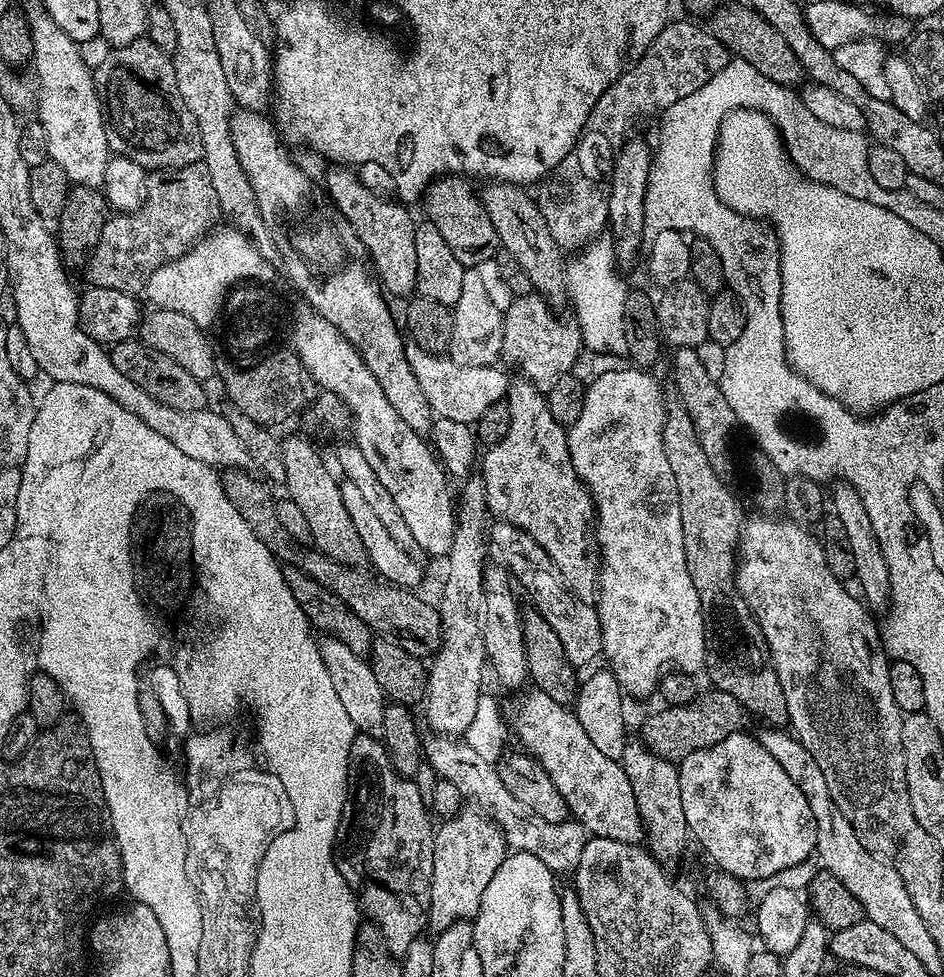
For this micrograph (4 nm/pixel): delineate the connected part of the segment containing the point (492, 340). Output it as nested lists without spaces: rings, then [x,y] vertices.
[[[495,259],[465,268],[462,294],[452,308],[454,334],[447,350],[451,360],[462,366],[492,366],[501,359],[504,351],[504,319],[513,295],[510,290],[506,290],[506,282],[502,282],[502,273],[498,271]]]

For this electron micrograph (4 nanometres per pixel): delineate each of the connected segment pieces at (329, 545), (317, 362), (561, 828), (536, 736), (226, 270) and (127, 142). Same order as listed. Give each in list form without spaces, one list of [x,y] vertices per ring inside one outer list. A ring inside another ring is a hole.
[[[288,436],[280,440],[282,462],[284,463],[283,487],[288,487],[287,499],[302,510],[306,517],[306,526],[310,526],[311,543],[315,551],[328,556],[339,564],[360,566],[366,557],[362,538],[358,538],[358,530],[354,530],[354,521],[350,518],[350,510],[346,510],[346,502],[342,502],[341,481],[332,477],[326,461],[320,452],[304,436]]]
[[[320,316],[316,324],[312,324],[310,339],[304,344],[304,371],[309,377],[312,376],[321,384],[325,393],[337,396],[345,406],[352,411],[352,422],[354,425],[354,443],[362,450],[366,462],[378,474],[378,482],[390,490],[394,502],[402,510],[402,518],[406,518],[406,526],[410,526],[410,534],[414,534],[414,542],[419,551],[429,552],[432,556],[447,557],[452,539],[456,533],[457,509],[454,507],[454,496],[448,493],[449,477],[442,469],[442,465],[429,441],[421,433],[416,432],[406,422],[402,422],[402,414],[390,406],[390,398],[382,392],[382,386],[378,384],[378,378],[370,372],[366,362],[358,354],[358,350],[331,324]]]
[[[436,734],[432,741],[424,744],[424,755],[427,764],[436,769],[439,779],[458,786],[461,797],[468,796],[481,812],[487,812],[488,817],[502,830],[504,841],[513,852],[534,854],[553,874],[571,873],[579,864],[583,847],[589,840],[589,833],[575,819],[569,818],[562,822],[546,822],[546,818],[538,818],[534,810],[522,806],[510,790],[506,790],[500,777],[499,767],[477,755],[463,739],[453,738],[448,734]]]
[[[524,690],[517,696],[520,697],[512,708],[512,716],[510,712],[514,736],[524,743],[521,744],[523,751],[533,756],[544,767],[546,774],[550,774],[554,786],[558,786],[558,794],[566,798],[569,813],[593,837],[601,836],[639,845],[645,839],[644,823],[638,814],[638,802],[634,802],[634,790],[630,790],[630,778],[626,778],[623,763],[620,760],[606,758],[606,754],[602,754],[602,750],[598,750],[598,746],[590,742],[586,730],[582,730],[582,722],[578,722],[575,711],[569,705],[554,702],[550,694],[542,694],[535,690]]]
[[[217,227],[188,252],[183,252],[177,260],[166,262],[154,270],[143,291],[143,295],[148,296],[149,305],[176,308],[178,314],[194,318],[198,327],[204,329],[204,320],[212,320],[212,312],[216,312],[216,300],[220,300],[220,292],[224,292],[224,284],[228,284],[228,280],[236,280],[236,276],[264,273],[269,261],[264,259],[264,255],[239,227],[231,227]]]
[[[149,38],[113,47],[111,51],[112,53],[94,68],[96,93],[108,126],[109,149],[133,160],[146,170],[171,170],[201,163],[204,151],[202,138],[198,134],[198,122],[194,122],[194,114],[190,114],[186,102],[182,102],[182,94],[178,94],[178,78],[174,78],[171,55],[161,50]]]

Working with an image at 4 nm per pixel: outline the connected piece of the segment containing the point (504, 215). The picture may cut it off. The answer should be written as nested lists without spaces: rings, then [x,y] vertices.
[[[491,181],[481,189],[480,197],[484,209],[498,230],[500,247],[505,252],[514,254],[514,259],[520,263],[522,270],[530,277],[533,289],[539,292],[549,304],[559,306],[566,300],[566,285],[568,273],[566,271],[565,253],[554,242],[550,234],[550,226],[542,217],[536,201],[521,185]]]

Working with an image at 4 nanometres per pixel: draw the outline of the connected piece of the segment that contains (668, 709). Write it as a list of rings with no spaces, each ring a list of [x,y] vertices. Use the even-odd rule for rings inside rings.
[[[719,690],[711,691],[701,691],[689,704],[661,707],[661,712],[654,713],[644,724],[643,744],[658,758],[679,762],[686,754],[706,750],[706,746],[714,746],[714,742],[722,742],[722,738],[741,731],[746,713],[738,698]]]

